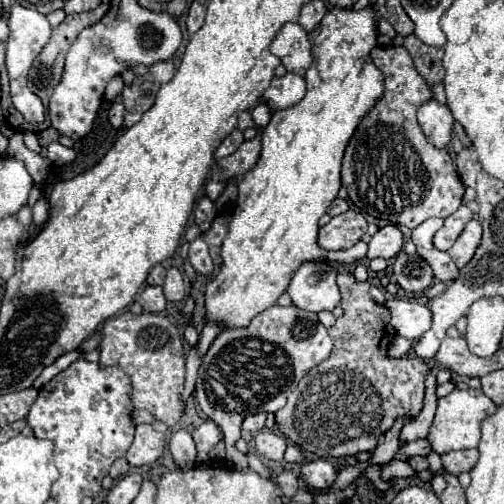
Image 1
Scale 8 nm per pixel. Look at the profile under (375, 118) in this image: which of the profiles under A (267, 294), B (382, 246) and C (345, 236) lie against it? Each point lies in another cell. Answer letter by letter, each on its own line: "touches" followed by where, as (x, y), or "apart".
A: touches (366, 113)
B: touches (391, 223)
C: touches (361, 212)

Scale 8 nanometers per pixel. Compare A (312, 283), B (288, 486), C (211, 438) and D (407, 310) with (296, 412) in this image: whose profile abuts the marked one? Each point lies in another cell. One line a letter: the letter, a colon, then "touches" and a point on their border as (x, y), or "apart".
A: touches (338, 286)
B: apart
C: apart
D: touches (390, 319)

